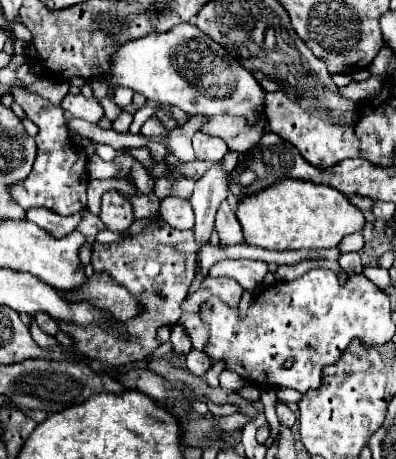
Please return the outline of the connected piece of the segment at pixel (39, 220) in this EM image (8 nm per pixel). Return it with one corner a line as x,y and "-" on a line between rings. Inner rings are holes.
35,208
35,210
27,210
25,218
29,222
37,224
39,228
47,230
49,234
55,234
55,238
61,238
61,236
65,236
65,234
75,230
75,226
81,220
81,214
83,212
73,214
73,216
59,216
59,214
51,212
51,210
47,210
47,208

